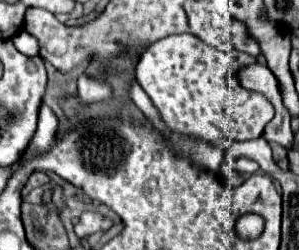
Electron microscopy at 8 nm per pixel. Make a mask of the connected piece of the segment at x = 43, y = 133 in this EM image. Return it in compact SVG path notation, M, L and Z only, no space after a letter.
M43 103L41 109L39 109L39 123L37 123L37 133L35 137L31 139L31 145L29 145L29 151L39 151L43 153L45 149L49 149L49 143L53 143L53 137L57 133L57 115Z

